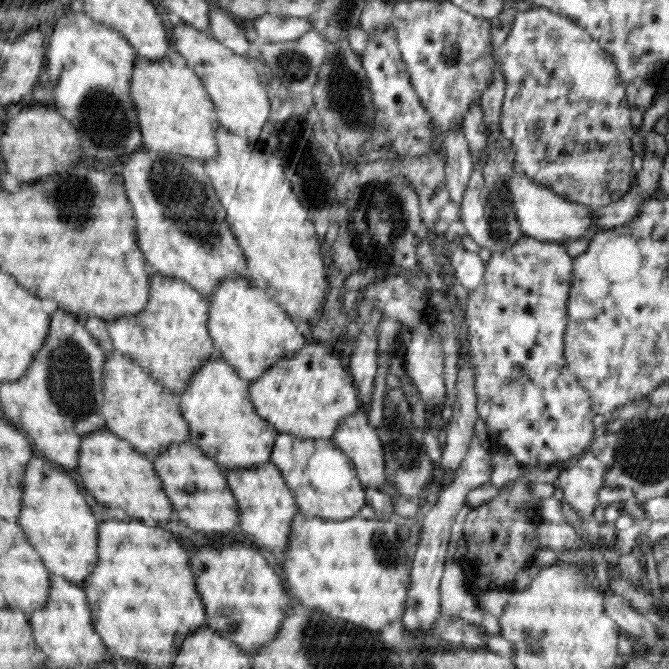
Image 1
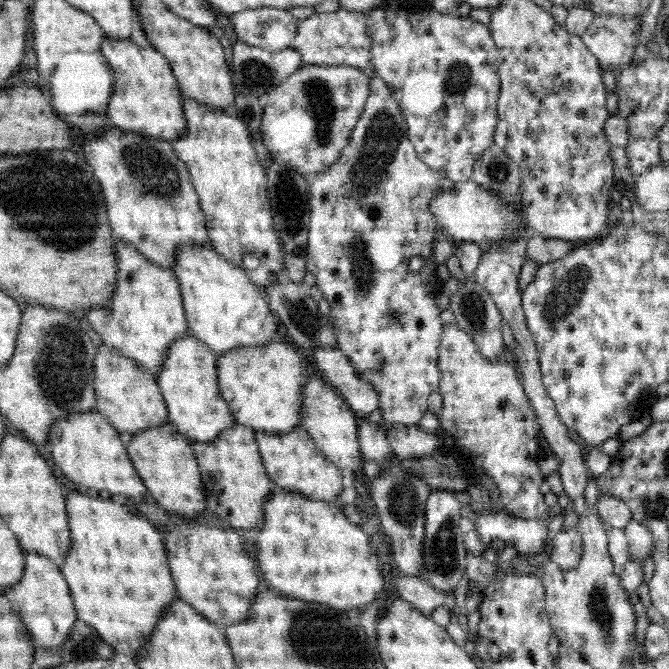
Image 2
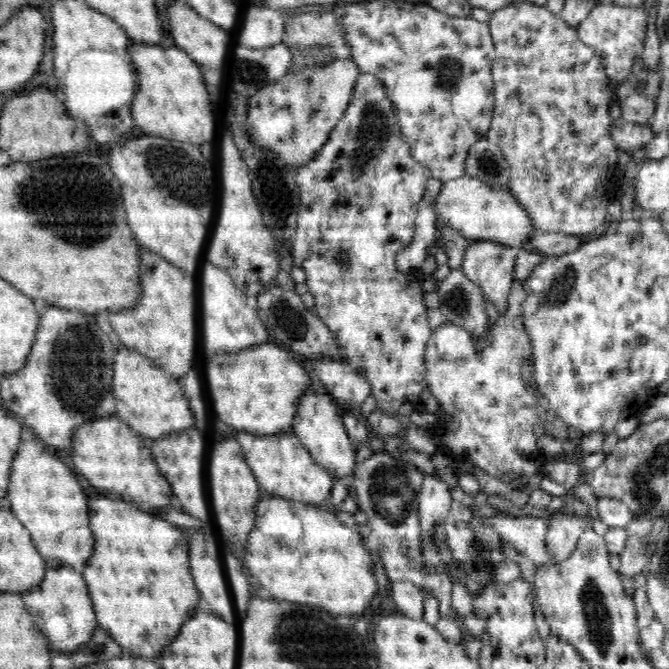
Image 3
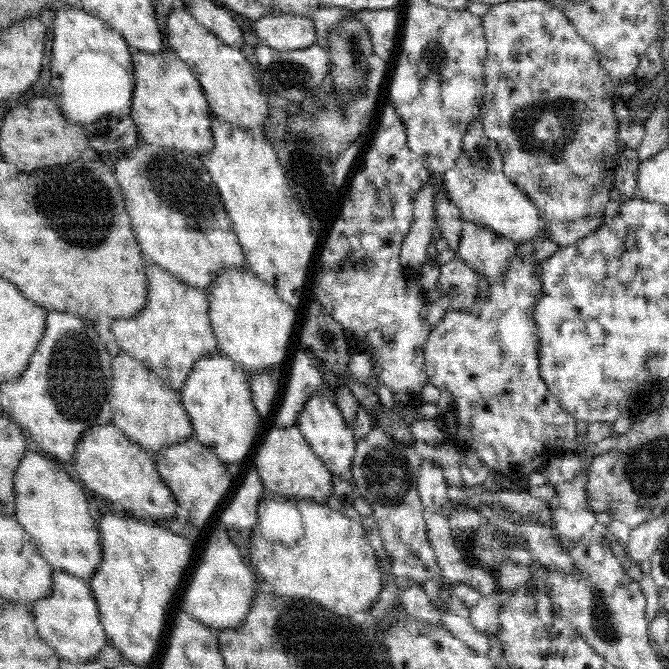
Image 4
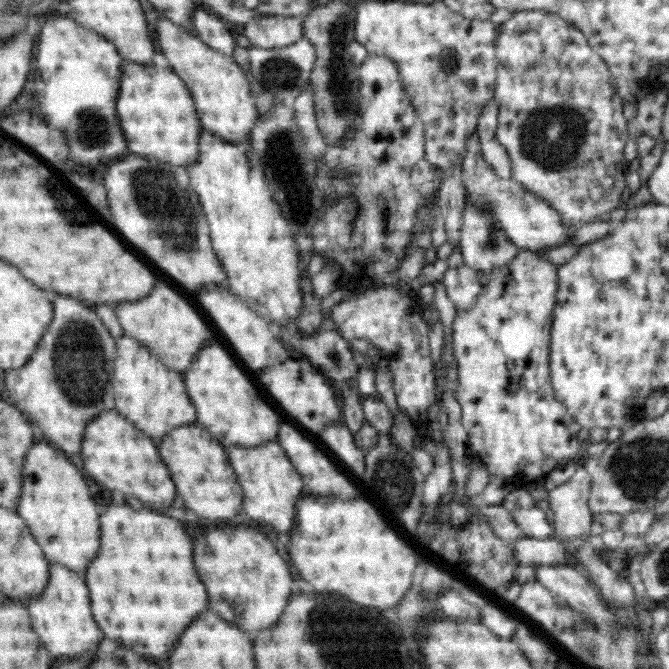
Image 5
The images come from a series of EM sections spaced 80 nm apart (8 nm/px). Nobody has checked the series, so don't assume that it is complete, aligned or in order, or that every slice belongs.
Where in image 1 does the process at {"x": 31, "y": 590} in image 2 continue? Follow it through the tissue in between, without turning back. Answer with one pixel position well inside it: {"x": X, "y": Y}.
{"x": 64, "y": 630}

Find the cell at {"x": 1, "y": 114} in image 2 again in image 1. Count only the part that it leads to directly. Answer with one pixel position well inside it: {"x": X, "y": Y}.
{"x": 39, "y": 143}

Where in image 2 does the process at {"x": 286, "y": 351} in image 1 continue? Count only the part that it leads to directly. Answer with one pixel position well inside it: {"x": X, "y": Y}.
{"x": 223, "y": 308}

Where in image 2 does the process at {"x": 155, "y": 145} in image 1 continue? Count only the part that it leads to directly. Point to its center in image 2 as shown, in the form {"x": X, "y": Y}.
{"x": 146, "y": 100}

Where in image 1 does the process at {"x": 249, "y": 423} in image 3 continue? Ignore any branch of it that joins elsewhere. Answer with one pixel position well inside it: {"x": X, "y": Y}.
{"x": 308, "y": 396}

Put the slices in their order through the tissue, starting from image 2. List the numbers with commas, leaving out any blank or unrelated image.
2, 3, 4, 5, 1

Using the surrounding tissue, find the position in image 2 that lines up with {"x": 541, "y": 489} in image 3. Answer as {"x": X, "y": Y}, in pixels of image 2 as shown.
{"x": 548, "y": 489}

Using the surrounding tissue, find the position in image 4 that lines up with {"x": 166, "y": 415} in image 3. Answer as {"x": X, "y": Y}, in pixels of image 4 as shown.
{"x": 160, "y": 420}

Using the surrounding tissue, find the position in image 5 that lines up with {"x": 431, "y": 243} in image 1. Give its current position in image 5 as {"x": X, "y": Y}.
{"x": 423, "y": 253}

